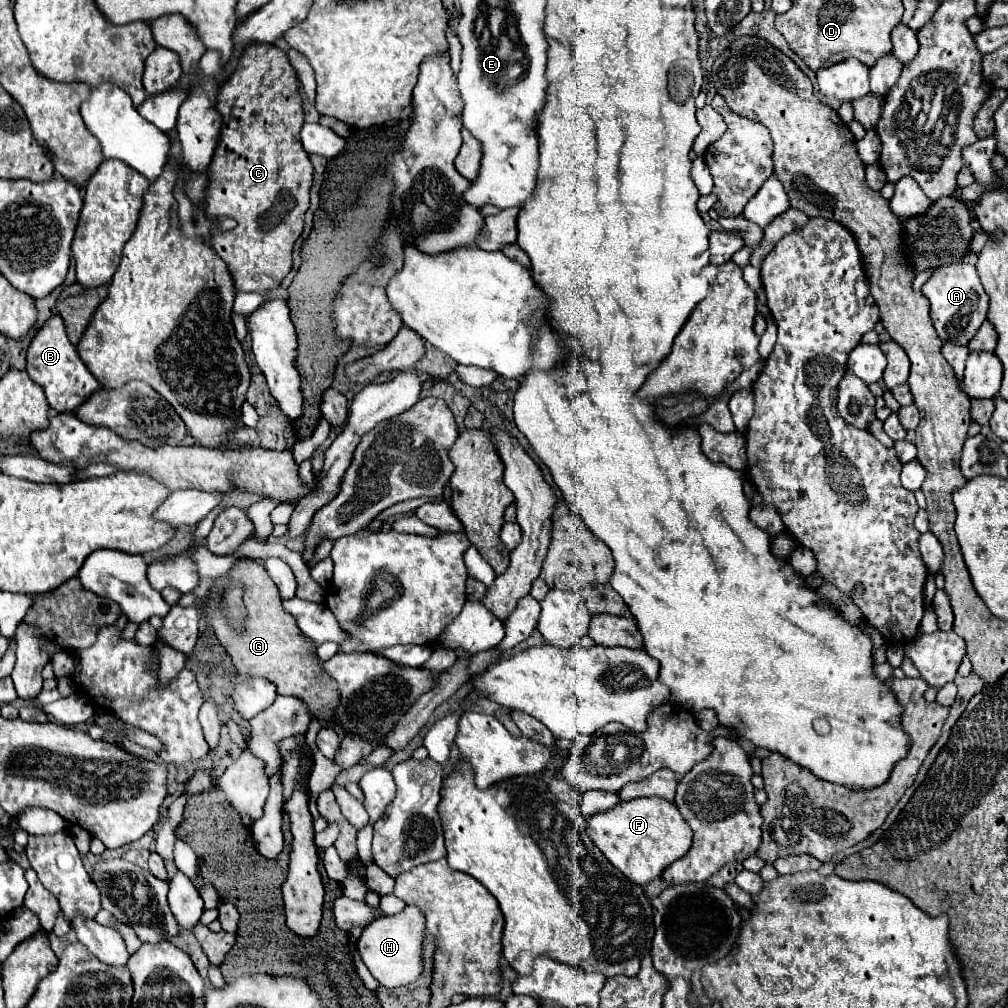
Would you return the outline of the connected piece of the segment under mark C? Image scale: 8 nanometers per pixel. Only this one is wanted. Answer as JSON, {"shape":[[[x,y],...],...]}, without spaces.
{"shape":[[[249,46],[239,58],[231,78],[219,88],[217,110],[223,118],[223,126],[209,164],[205,214],[209,222],[211,218],[233,218],[237,226],[233,230],[215,228],[211,246],[231,266],[239,292],[265,294],[269,288],[279,286],[291,270],[291,250],[303,230],[303,216],[309,208],[309,188],[313,182],[313,166],[297,138],[303,126],[303,106],[297,90],[297,74],[287,54],[277,46]]]}

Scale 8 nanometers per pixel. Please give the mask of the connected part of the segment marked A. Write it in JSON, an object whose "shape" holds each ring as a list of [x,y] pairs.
{"shape":[[[961,262],[961,264],[935,270],[931,278],[923,284],[921,292],[931,304],[931,320],[939,338],[943,342],[967,346],[969,340],[977,334],[979,326],[985,322],[987,310],[989,310],[989,296],[977,276],[975,266]]]}

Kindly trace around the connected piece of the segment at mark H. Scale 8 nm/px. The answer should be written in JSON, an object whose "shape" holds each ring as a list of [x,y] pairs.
{"shape":[[[405,906],[403,912],[393,916],[381,916],[377,918],[377,922],[369,924],[359,938],[359,952],[365,966],[371,970],[373,978],[379,984],[387,988],[399,988],[415,982],[421,976],[425,968],[423,960],[425,936],[427,936],[425,914],[417,906]]]}

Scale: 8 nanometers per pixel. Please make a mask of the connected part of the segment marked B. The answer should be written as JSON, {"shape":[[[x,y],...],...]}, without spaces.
{"shape":[[[53,316],[51,320],[47,320],[45,326],[35,334],[35,338],[27,350],[27,374],[31,376],[33,382],[43,386],[49,406],[57,412],[77,412],[79,406],[95,390],[101,388],[99,380],[83,364],[75,346],[69,342],[61,316]]]}

